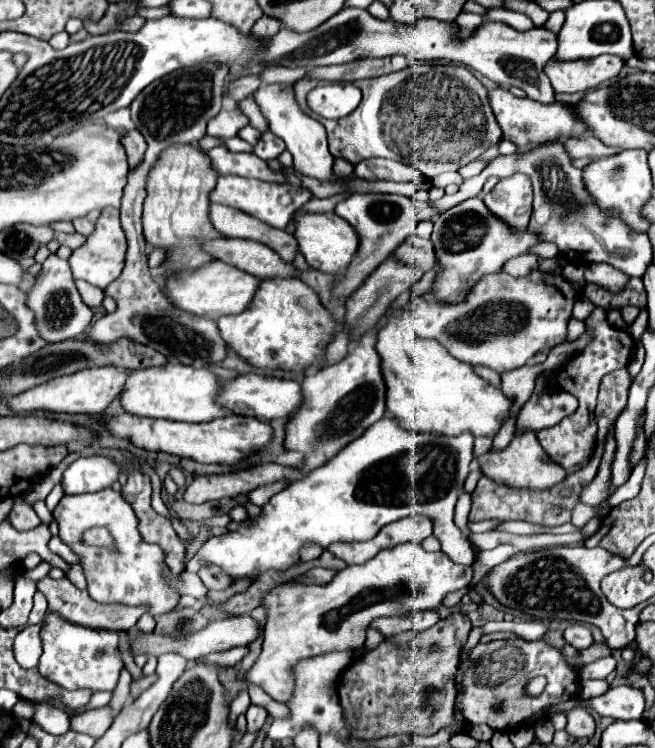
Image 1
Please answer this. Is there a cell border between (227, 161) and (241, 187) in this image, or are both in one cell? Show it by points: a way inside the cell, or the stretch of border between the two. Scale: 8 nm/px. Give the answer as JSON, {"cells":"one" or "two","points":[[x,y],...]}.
{"cells":"two","points":[[219,176],[239,175],[240,177],[259,179],[260,181],[265,181],[266,183],[277,183],[280,185],[287,183]]}

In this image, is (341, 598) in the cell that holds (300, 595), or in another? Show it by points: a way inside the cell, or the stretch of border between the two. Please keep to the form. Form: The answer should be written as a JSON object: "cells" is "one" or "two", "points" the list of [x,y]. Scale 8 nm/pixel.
{"cells":"one","points":[[321,602]]}

